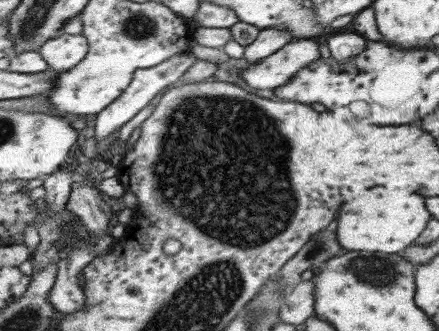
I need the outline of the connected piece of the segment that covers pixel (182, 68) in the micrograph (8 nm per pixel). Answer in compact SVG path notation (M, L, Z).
M189 52L189 54L183 56L175 56L173 59L167 60L166 63L161 63L157 67L135 71L134 79L129 88L114 103L111 103L105 111L101 111L96 115L94 132L97 136L97 140L107 140L107 138L109 138L113 132L117 132L125 122L129 122L131 118L135 118L145 106L149 106L151 100L153 100L157 94L162 94L161 92L163 92L167 86L171 86L173 82L177 82L177 80L181 79L198 61L199 58Z

